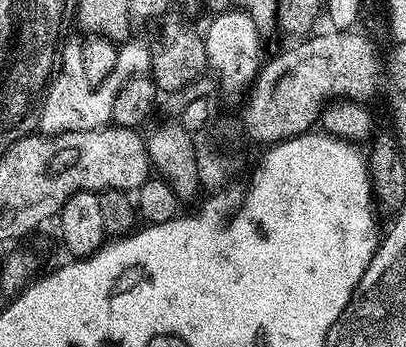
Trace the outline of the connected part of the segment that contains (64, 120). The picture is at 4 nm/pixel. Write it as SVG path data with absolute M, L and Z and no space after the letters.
M63 42L60 47L60 62L46 88L46 98L42 100L42 118L40 127L43 132L57 133L59 131L87 131L97 127L107 126L112 120L112 105L110 99L116 101L116 93L120 93L118 83L125 85L128 78L116 68L104 77L102 83L90 83L85 76L82 43Z

